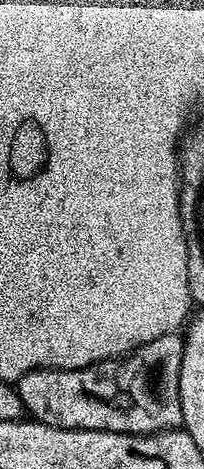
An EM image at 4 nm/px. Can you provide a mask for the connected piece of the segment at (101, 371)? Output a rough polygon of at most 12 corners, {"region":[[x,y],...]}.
{"region":[[181,333],[16,383],[35,422],[182,426]]}

